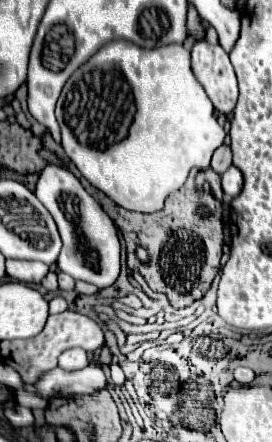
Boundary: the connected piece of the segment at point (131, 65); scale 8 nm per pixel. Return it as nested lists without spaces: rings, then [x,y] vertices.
[[[112,40],[108,44],[104,44],[86,64],[82,64],[66,82],[58,104],[56,104],[56,118],[58,124],[62,128],[62,148],[68,154],[68,158],[74,162],[74,166],[80,170],[80,174],[98,190],[102,190],[108,198],[112,198],[118,206],[126,208],[126,210],[134,210],[134,212],[158,212],[164,206],[164,200],[168,194],[172,194],[174,190],[180,190],[180,186],[186,182],[188,174],[192,168],[208,168],[210,166],[210,158],[212,152],[224,142],[224,128],[216,122],[214,118],[214,108],[212,102],[208,100],[204,88],[196,82],[192,70],[190,70],[190,52],[182,46],[182,44],[168,44],[168,46],[160,46],[160,48],[140,48],[128,40]]]

